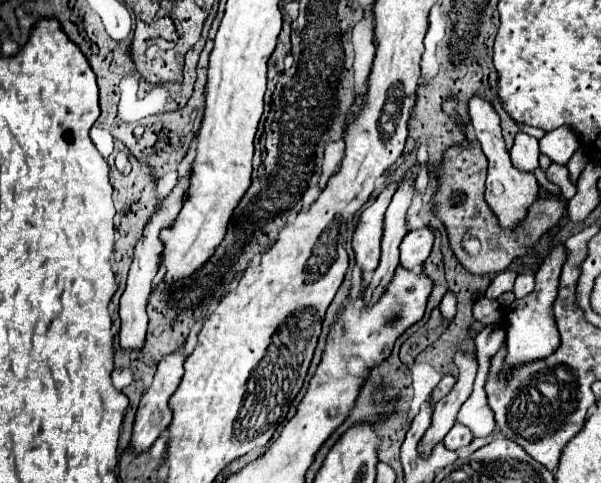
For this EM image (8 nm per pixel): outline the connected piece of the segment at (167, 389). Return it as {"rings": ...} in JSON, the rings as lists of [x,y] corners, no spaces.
{"rings":[[[181,346],[179,350],[175,350],[175,354],[169,354],[167,358],[163,358],[163,362],[159,362],[153,384],[149,386],[149,390],[143,394],[141,404],[137,408],[137,418],[135,418],[135,426],[133,426],[133,440],[131,446],[135,452],[143,452],[147,448],[151,448],[151,444],[155,442],[155,438],[167,428],[167,424],[171,422],[171,408],[169,408],[169,398],[173,394],[173,390],[179,386],[181,376],[183,376],[183,362],[187,358],[185,348]]]}

